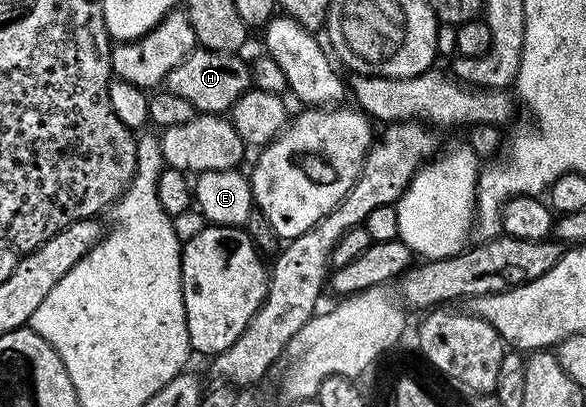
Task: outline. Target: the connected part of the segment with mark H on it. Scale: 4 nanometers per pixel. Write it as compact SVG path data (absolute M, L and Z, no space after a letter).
M195 48L183 62L172 68L172 72L168 72L165 89L190 101L200 114L225 115L236 104L236 100L240 100L240 96L244 96L244 92L252 86L247 59L238 57L242 56Z

